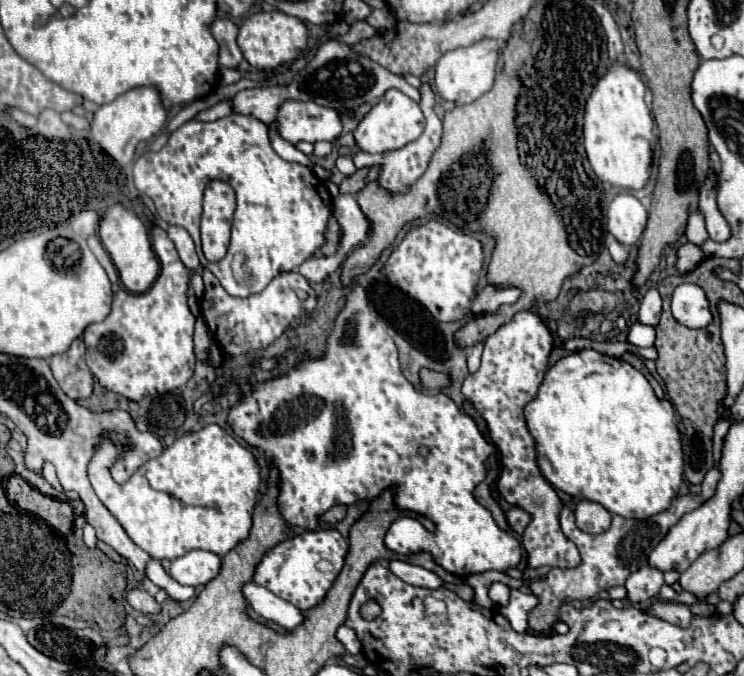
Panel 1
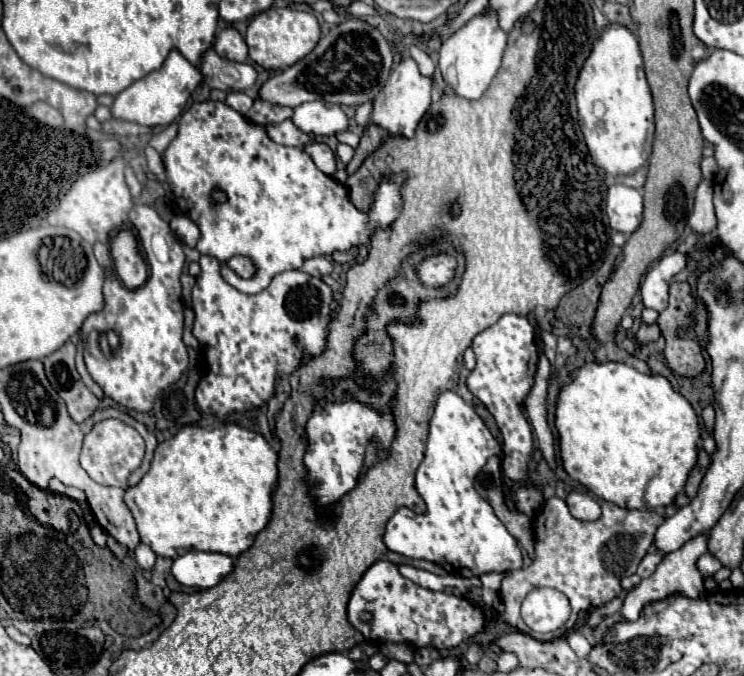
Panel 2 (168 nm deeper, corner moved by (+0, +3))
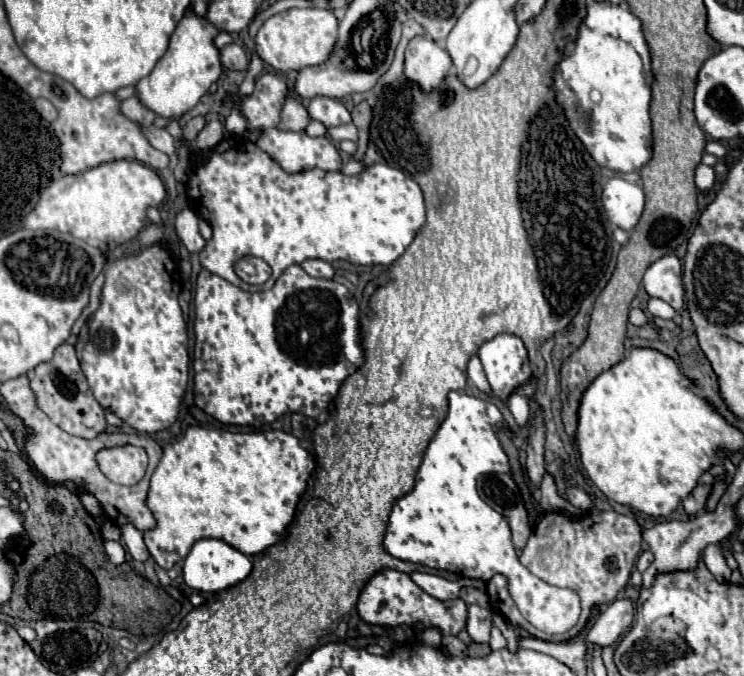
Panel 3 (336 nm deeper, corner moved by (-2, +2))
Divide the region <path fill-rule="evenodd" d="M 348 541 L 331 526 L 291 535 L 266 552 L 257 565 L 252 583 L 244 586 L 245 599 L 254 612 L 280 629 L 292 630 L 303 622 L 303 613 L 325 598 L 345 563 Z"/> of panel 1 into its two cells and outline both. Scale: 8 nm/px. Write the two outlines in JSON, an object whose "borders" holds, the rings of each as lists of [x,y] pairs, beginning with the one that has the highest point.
{"borders":[[[[331,526],[307,530],[291,535],[287,540],[266,552],[257,565],[252,583],[264,586],[282,600],[287,600],[298,610],[305,612],[325,598],[325,594],[345,563],[349,551],[348,541]]],[[[248,583],[244,586],[245,599],[254,612],[280,629],[292,630],[303,622],[303,613],[287,600],[282,600],[264,586]]]]}

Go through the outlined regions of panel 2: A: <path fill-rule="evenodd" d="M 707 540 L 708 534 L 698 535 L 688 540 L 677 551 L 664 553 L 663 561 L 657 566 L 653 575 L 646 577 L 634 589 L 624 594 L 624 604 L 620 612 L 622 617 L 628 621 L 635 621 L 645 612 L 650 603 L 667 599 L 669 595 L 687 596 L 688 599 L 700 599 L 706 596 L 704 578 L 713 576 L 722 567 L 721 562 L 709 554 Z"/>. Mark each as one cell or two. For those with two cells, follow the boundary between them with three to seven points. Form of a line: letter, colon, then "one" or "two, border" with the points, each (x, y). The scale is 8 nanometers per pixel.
A: two, border (707, 552), (704, 552), (696, 562), (697, 570), (703, 578)

